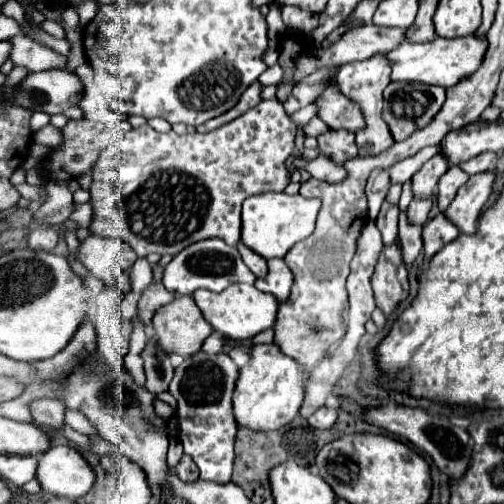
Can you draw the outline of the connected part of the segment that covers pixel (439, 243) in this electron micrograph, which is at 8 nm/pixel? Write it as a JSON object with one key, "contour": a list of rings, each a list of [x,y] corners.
{"contour":[[[438,213],[434,219],[430,219],[424,225],[424,233],[422,233],[422,241],[424,241],[424,251],[426,251],[426,261],[438,253],[444,245],[448,245],[450,241],[454,241],[460,235],[458,227],[442,213]]]}

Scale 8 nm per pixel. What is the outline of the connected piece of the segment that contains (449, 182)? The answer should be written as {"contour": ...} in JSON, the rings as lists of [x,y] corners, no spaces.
{"contour":[[[452,165],[446,171],[446,175],[440,177],[440,181],[438,181],[438,207],[440,207],[440,211],[448,209],[448,205],[456,197],[456,191],[466,183],[466,179],[468,179],[468,175],[458,165]]]}

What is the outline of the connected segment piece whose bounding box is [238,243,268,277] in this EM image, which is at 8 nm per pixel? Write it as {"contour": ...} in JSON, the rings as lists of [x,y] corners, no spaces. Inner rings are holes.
{"contour":[[[238,243],[238,251],[240,251],[244,263],[250,267],[250,271],[256,277],[264,277],[268,273],[268,267],[266,267],[266,259],[264,257],[258,257],[252,249],[246,249],[246,245],[242,245],[242,243]]]}

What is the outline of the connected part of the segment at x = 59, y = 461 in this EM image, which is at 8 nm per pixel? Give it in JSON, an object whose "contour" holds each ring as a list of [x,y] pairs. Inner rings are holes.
{"contour":[[[54,445],[38,465],[38,481],[50,495],[78,499],[84,497],[94,485],[96,473],[88,461],[68,445]]]}

